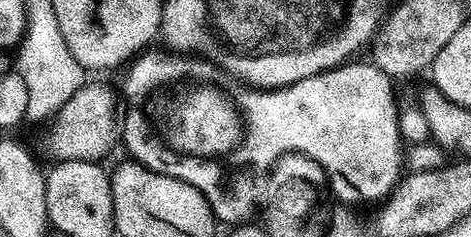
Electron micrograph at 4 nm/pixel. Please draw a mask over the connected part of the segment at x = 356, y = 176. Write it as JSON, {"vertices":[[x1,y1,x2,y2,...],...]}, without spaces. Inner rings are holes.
{"vertices":[[345,62,339,68,319,72,287,88,278,88,280,96,274,95,272,90,260,90,256,116,252,116,252,128,260,128,260,136,268,136,264,144,272,144,272,148,286,148,292,154,292,104,316,104,316,108,304,108,304,112,300,112,300,140,296,140,296,144,300,144,300,150,308,148,309,161,317,160,321,169,332,168,330,176,336,176,335,188,340,188,344,196,362,196,366,202,378,202,387,197,390,186,402,176,398,103,392,93,393,77,387,76,371,62,356,63]]}

